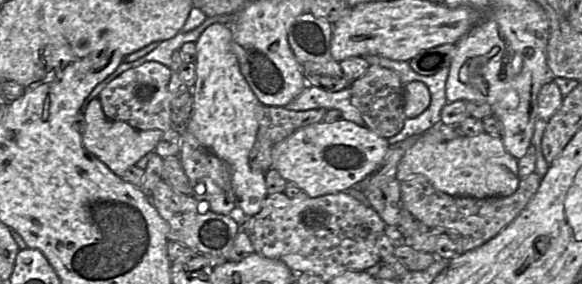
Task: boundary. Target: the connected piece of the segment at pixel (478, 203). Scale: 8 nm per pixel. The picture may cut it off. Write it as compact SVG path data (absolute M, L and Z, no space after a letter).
M536 172L520 180L518 189L507 197L475 198L452 196L437 188L424 176L415 175L400 183L402 205L423 225L454 231L463 239L465 252L476 249L496 237L515 220L537 192L542 177Z

